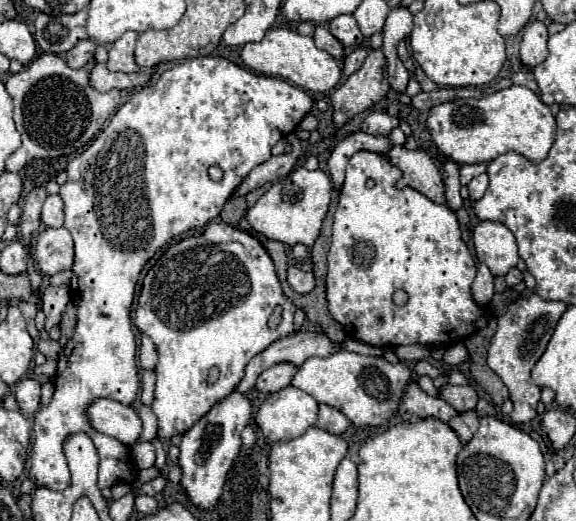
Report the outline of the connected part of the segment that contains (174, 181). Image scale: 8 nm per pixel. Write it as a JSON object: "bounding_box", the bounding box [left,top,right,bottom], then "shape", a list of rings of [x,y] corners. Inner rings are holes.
{"bounding_box":[30,58,312,490],"shape":[[[192,58],[166,70],[154,84],[136,92],[112,116],[110,124],[98,134],[90,148],[68,162],[68,182],[58,194],[64,200],[64,228],[74,238],[76,256],[72,266],[74,276],[70,280],[70,296],[78,308],[78,322],[74,336],[62,348],[58,358],[54,396],[50,404],[40,406],[34,416],[30,478],[34,478],[36,486],[48,486],[52,490],[64,490],[68,486],[70,472],[62,452],[62,442],[74,432],[88,434],[96,444],[100,459],[98,488],[108,488],[116,482],[130,484],[136,478],[138,470],[128,460],[130,448],[116,438],[94,430],[86,422],[84,412],[86,406],[96,398],[112,398],[122,404],[132,404],[138,394],[140,378],[136,366],[136,338],[130,324],[130,306],[140,272],[156,250],[168,244],[174,236],[206,226],[210,220],[218,218],[222,206],[242,178],[272,156],[272,142],[294,132],[310,108],[312,98],[282,78],[252,74],[226,58]],[[212,164],[218,164],[224,170],[222,182],[212,182],[208,178],[208,166]]]}

